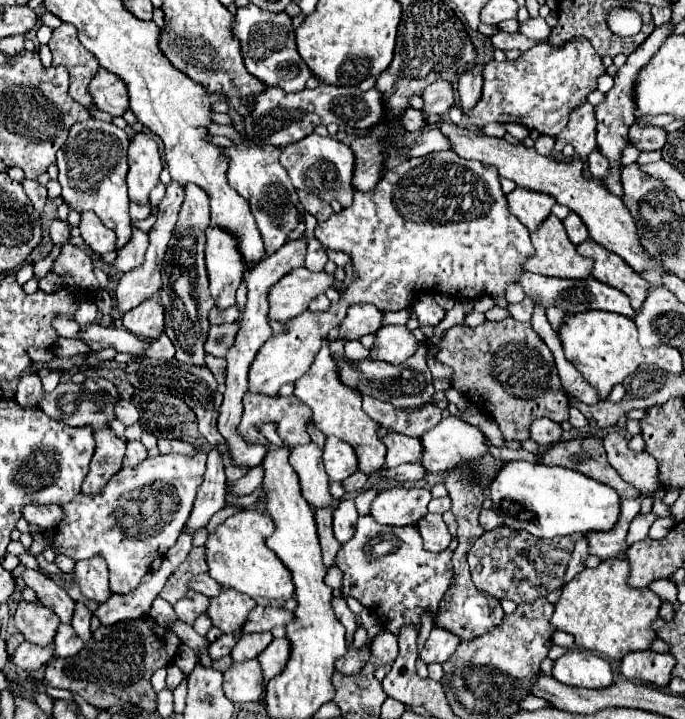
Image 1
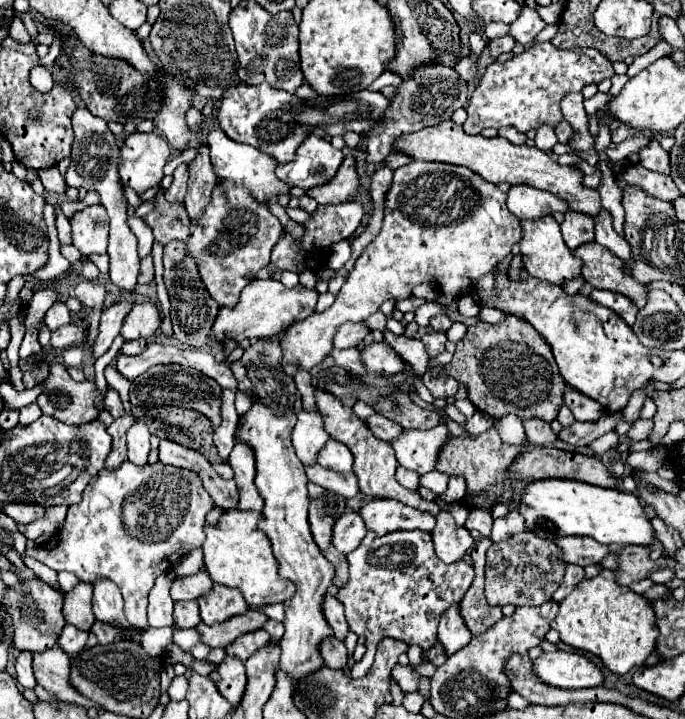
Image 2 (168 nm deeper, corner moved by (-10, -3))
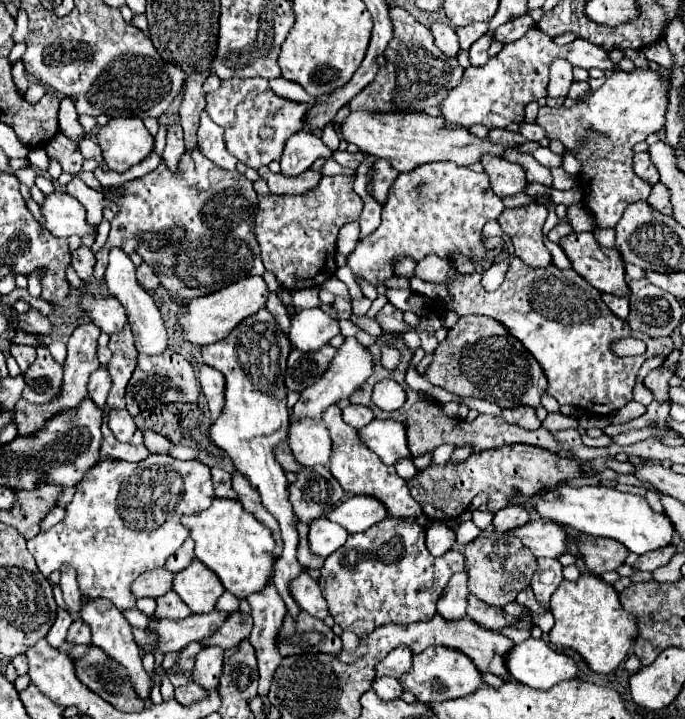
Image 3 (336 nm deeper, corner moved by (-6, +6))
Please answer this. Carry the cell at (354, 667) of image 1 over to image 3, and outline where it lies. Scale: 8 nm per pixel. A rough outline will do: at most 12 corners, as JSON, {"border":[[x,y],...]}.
{"border":[[286,613],[276,647],[282,657],[338,653],[324,621]]}

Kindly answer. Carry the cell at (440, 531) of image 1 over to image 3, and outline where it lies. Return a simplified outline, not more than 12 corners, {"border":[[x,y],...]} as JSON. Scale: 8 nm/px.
{"border":[[446,523],[426,527],[426,549],[440,557],[456,543]]}

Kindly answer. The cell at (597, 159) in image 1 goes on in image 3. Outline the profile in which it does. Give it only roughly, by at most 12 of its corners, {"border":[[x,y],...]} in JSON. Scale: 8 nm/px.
{"border":[[522,123],[518,133],[528,141],[546,137],[536,123]]}

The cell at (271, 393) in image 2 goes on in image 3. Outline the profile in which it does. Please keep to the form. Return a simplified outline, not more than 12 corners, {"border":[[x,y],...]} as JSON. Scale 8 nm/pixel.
{"border":[[268,309],[202,347],[226,377],[210,439],[280,523],[276,585],[292,617],[296,515],[288,439],[290,341]]}

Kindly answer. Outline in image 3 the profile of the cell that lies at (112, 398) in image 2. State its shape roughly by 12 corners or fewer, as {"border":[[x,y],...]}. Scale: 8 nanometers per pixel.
{"border":[[96,369],[88,379],[88,395],[100,409],[106,405],[110,375]]}

